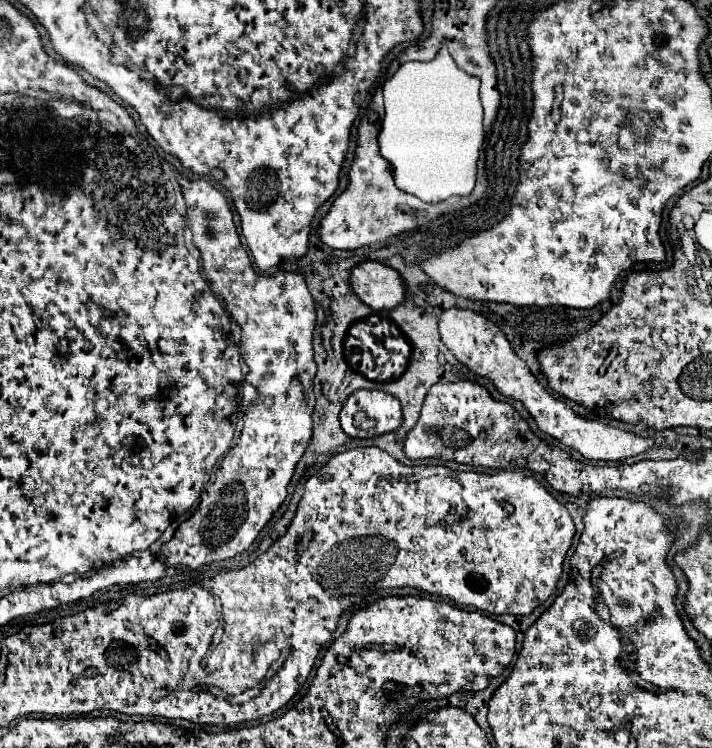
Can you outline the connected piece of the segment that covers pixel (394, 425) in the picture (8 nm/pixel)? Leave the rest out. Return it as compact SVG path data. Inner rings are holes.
M355 391L343 405L341 409L341 427L349 437L377 437L389 431L397 431L403 423L403 413L401 413L401 403L393 395L385 391ZM357 411L365 411L367 417L375 419L375 425L371 429L359 429L353 425L353 415Z

